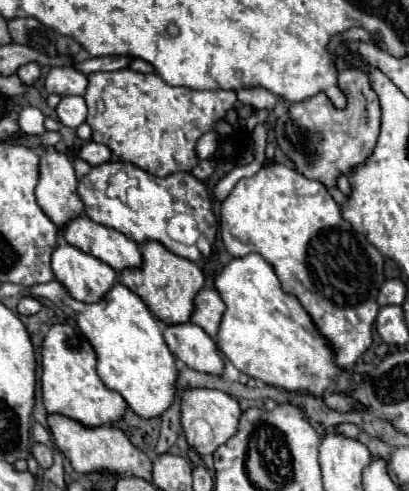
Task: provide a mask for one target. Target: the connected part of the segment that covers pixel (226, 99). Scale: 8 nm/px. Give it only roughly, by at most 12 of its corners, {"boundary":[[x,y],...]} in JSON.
{"boundary":[[93,72],[93,140],[153,176],[197,166],[233,90]]}

